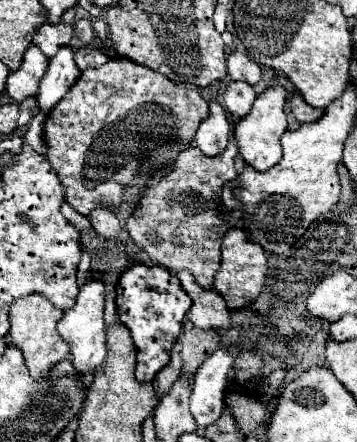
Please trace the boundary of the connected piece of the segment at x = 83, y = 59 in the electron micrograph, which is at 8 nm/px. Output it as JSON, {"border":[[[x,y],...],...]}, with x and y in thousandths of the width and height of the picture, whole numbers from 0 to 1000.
{"border":[[[235,102],[235,106],[224,106],[224,111],[213,115],[213,147],[218,147],[224,161],[235,161],[235,156],[246,156],[246,152],[280,152],[280,147],[291,147],[297,138],[303,138],[297,120],[269,115],[269,111],[246,106],[246,102]]]}

